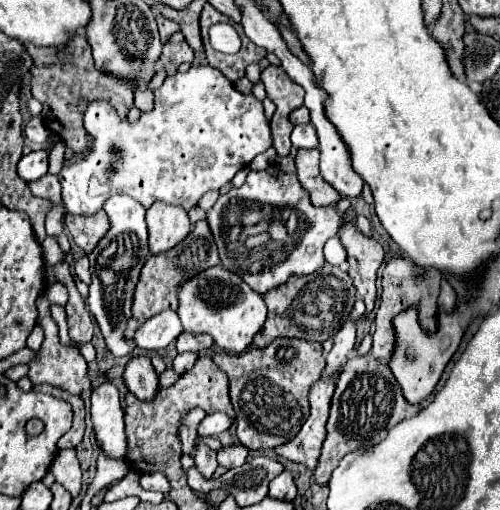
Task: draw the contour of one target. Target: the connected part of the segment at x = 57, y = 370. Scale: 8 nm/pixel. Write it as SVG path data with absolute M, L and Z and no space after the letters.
M38 297L38 323L44 327L44 343L38 351L38 359L30 363L30 371L28 371L28 377L32 379L34 385L40 385L40 383L50 383L50 385L56 385L60 389L66 389L74 395L82 395L84 391L92 391L92 381L90 381L90 373L88 373L88 363L84 361L84 357L80 355L78 349L74 347L68 347L68 345L62 345L58 341L58 327L50 315L50 303L46 297Z

